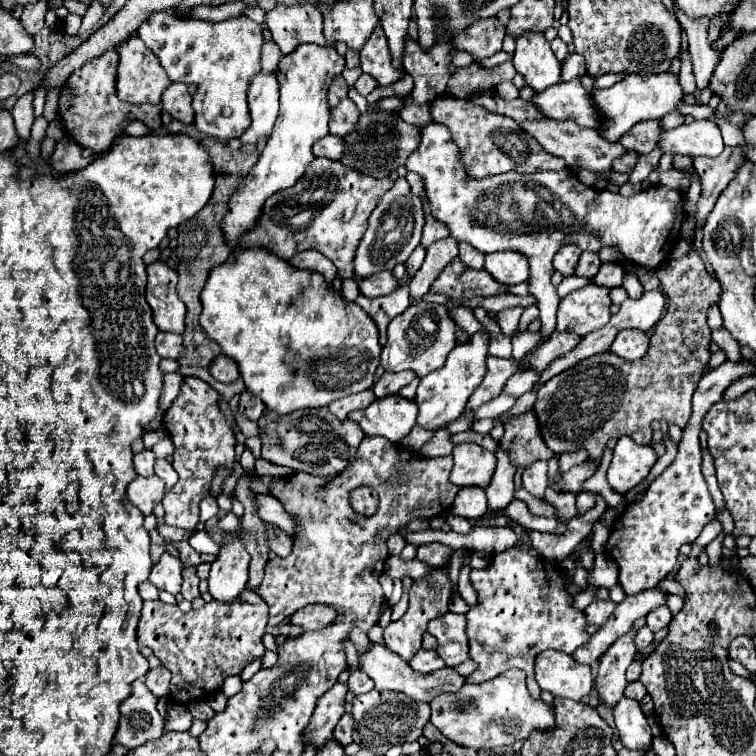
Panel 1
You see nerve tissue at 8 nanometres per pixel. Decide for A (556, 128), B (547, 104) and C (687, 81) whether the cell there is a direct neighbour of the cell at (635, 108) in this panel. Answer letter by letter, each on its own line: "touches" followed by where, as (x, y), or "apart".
A: touches (605, 139)
B: touches (595, 109)
C: touches (680, 85)

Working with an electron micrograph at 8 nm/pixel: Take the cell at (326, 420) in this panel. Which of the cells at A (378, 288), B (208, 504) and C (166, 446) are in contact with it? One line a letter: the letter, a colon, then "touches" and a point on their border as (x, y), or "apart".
A: apart
B: apart
C: apart

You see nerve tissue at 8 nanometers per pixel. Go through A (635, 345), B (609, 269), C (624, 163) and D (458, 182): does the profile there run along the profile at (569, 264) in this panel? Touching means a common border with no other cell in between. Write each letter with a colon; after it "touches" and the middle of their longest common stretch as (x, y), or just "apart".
A: apart
B: apart
C: apart
D: touches (561, 247)

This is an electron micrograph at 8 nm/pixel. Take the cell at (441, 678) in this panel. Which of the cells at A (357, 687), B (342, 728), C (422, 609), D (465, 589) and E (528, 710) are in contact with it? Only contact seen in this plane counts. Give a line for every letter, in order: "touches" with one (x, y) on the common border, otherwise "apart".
A: touches (368, 676)
B: apart
C: touches (396, 653)
D: apart
E: touches (447, 692)

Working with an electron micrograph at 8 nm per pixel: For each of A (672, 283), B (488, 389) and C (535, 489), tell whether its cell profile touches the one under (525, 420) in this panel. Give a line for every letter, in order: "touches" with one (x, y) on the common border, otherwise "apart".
A: touches (540, 432)
B: apart
C: touches (535, 461)

